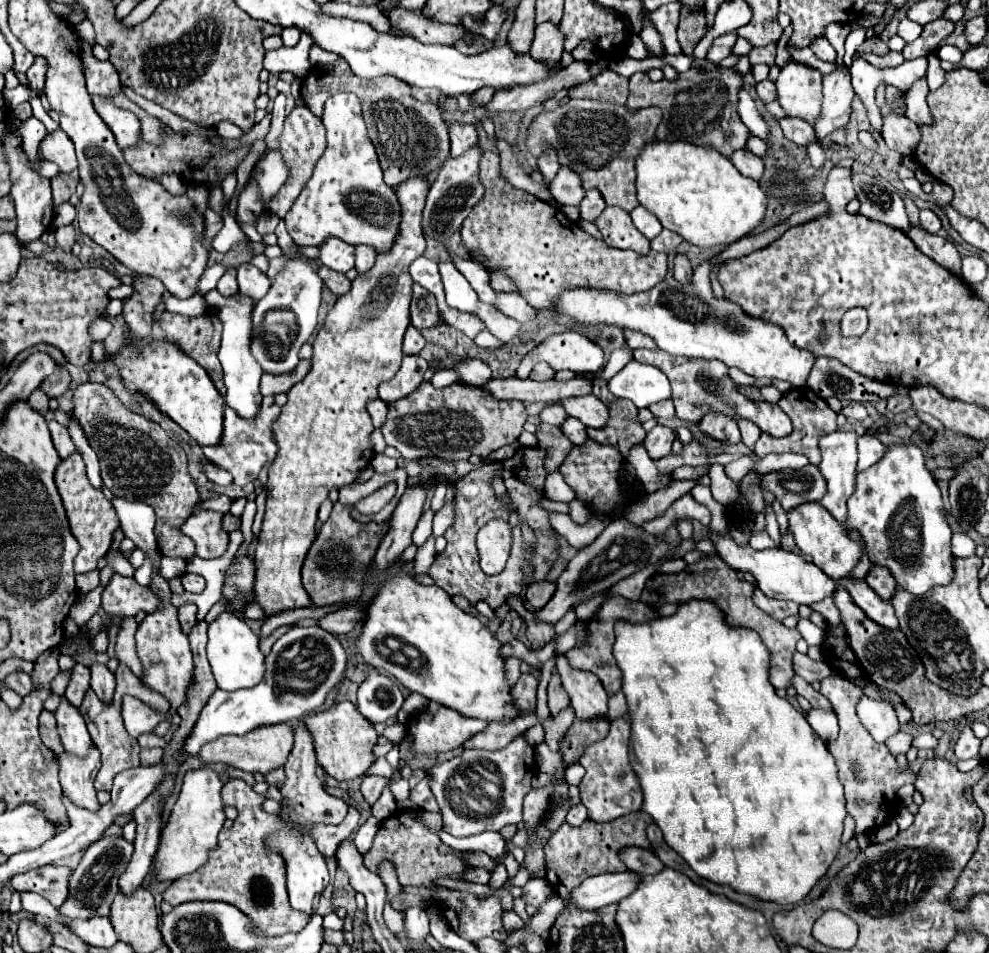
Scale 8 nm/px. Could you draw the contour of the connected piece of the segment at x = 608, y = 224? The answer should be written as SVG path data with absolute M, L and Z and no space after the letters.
M605 207L605 211L595 221L599 231L603 233L603 241L609 247L617 249L631 249L639 255L649 255L649 239L645 239L637 227L633 225L627 211L619 207Z

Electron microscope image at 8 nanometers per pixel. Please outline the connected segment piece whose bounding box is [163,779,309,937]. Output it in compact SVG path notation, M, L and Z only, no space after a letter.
M229 779L223 787L225 805L233 805L239 811L231 829L221 829L219 843L215 851L209 853L205 865L201 865L191 875L175 879L163 893L163 899L173 907L191 899L207 899L207 901L227 901L243 911L259 929L267 931L267 935L285 935L299 933L307 925L307 915L299 915L293 911L287 897L285 887L285 859L265 847L265 839L279 829L283 829L285 821L277 815L269 815L263 811L263 801L259 793L253 791L243 779Z

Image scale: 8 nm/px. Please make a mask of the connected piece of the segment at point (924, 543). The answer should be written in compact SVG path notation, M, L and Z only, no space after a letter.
M915 445L889 447L887 455L879 463L857 473L855 493L847 501L847 519L843 523L843 529L847 533L857 531L865 545L869 561L873 565L887 567L897 585L915 597L925 595L931 587L947 585L953 581L955 569L951 553L951 527L945 517L941 491L931 473L925 469L921 449Z

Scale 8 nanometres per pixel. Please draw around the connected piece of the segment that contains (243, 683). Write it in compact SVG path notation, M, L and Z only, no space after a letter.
M223 611L209 625L207 657L213 669L217 687L223 691L255 687L265 675L265 655L259 649L259 637L249 629L249 625L243 619L239 619L231 611Z

